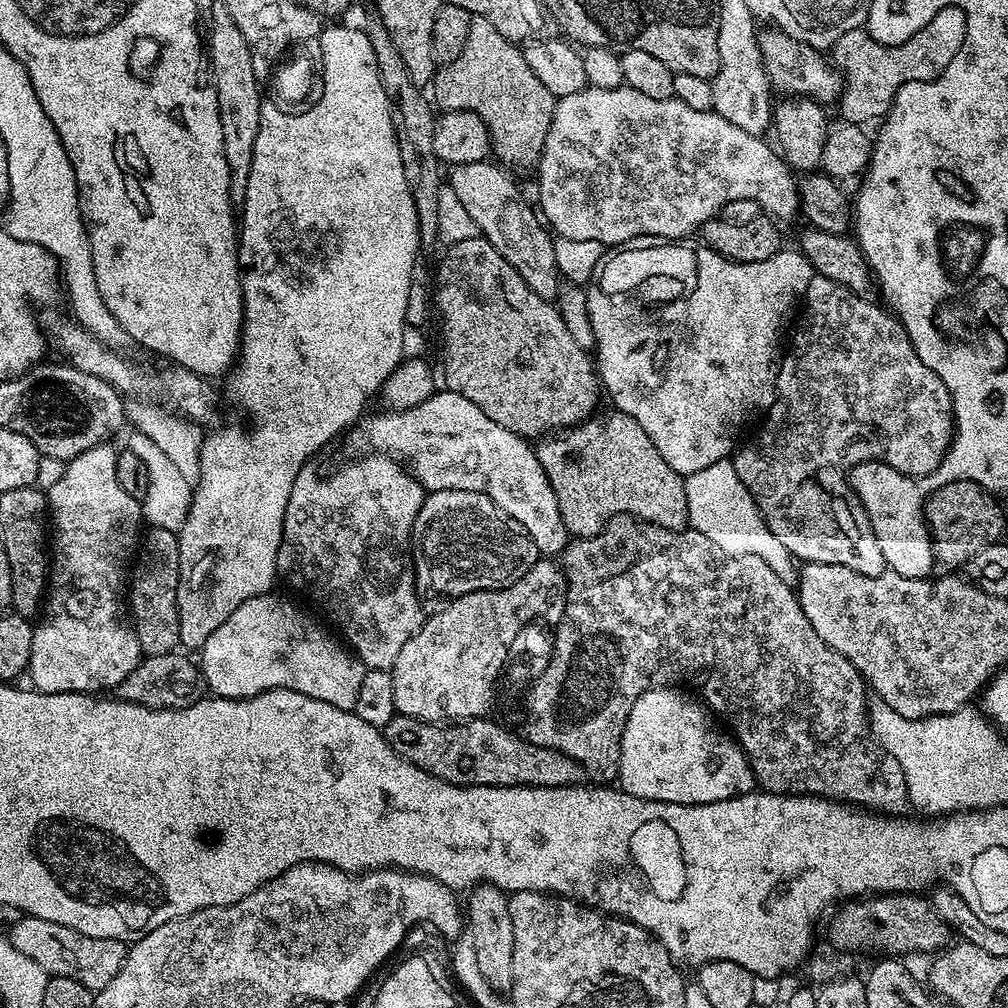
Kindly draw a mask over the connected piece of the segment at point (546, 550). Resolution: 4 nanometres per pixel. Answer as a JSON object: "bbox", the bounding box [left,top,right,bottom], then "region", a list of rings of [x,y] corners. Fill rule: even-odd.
{"bbox":[347,390,570,557],"region":[[[436,390],[431,398],[415,404],[413,408],[384,410],[381,416],[370,416],[361,419],[347,433],[348,444],[356,451],[353,453],[371,450],[400,461],[428,492],[470,490],[486,494],[507,516],[514,518],[514,522],[518,522],[526,530],[526,534],[530,534],[534,546],[538,546],[545,557],[559,557],[568,547],[570,537],[558,510],[558,498],[554,498],[554,490],[542,470],[542,462],[538,462],[535,447],[525,437],[506,430],[506,426],[498,426],[494,418],[486,418],[486,414],[482,414],[482,410],[478,410],[478,406],[470,402],[470,398],[462,398],[462,394],[457,392]]]}

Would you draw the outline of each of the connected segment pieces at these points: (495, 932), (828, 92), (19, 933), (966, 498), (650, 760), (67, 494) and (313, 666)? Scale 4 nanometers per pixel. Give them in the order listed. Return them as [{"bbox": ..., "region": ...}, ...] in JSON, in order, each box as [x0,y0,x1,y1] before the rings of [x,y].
[{"bbox":[466,884,514,993],"region":[[[477,884],[467,896],[466,936],[474,946],[478,970],[482,970],[482,978],[490,982],[494,991],[511,993],[514,978],[514,922],[510,922],[509,893],[493,884]]]},{"bbox":[759,26,842,102],"region":[[[768,26],[759,33],[760,53],[768,83],[777,93],[785,97],[807,98],[817,102],[835,101],[842,91],[842,76],[834,67],[831,59],[821,49],[811,48],[790,38],[790,34],[781,32],[775,26]]]},{"bbox":[10,915,128,994],"region":[[[21,915],[17,924],[11,925],[10,939],[14,950],[22,950],[26,958],[34,958],[52,976],[74,978],[74,982],[82,982],[93,994],[102,991],[122,970],[124,959],[128,956],[125,941],[110,938],[90,938],[78,934],[78,930],[70,930],[70,926],[58,926],[58,922],[46,922],[46,918],[34,918]]]},{"bbox":[924,480,1005,570],"region":[[[973,480],[950,482],[949,485],[942,486],[941,489],[929,493],[927,500],[924,502],[924,516],[932,538],[935,563],[940,566],[945,564],[948,567],[945,569],[948,570],[959,569],[956,568],[959,564],[960,567],[967,565],[968,560],[974,558],[974,554],[978,554],[978,550],[986,550],[986,546],[999,544],[1005,539],[1005,509],[1000,507],[999,500],[991,492],[980,487]]]},{"bbox":[619,686,757,804],"region":[[[676,686],[648,688],[640,695],[638,702],[634,702],[622,734],[619,787],[638,798],[675,804],[722,802],[753,791],[757,787],[756,776],[739,743],[731,735],[723,736],[716,729],[717,721],[713,713],[695,695],[680,690]]]},{"bbox":[27,442,142,694],"region":[[[105,442],[67,461],[62,478],[46,492],[50,524],[56,527],[54,559],[46,589],[44,624],[37,623],[33,627],[34,642],[30,646],[27,670],[27,675],[36,683],[33,685],[41,692],[104,694],[107,688],[119,689],[122,678],[126,678],[142,659],[140,640],[126,615],[125,597],[124,600],[120,597],[123,592],[125,595],[126,573],[142,536],[142,504],[119,486],[115,474],[118,452],[112,446]]]},{"bbox":[198,595,366,711],"region":[[[276,595],[255,596],[242,602],[242,606],[238,606],[238,610],[234,610],[234,614],[230,614],[230,618],[206,638],[198,652],[198,667],[207,691],[209,688],[212,691],[209,693],[222,700],[249,700],[263,692],[285,688],[318,698],[318,702],[330,702],[330,706],[338,706],[338,710],[353,711],[366,671],[360,657],[349,651],[339,639],[331,640],[306,613],[299,612],[290,601]]]}]

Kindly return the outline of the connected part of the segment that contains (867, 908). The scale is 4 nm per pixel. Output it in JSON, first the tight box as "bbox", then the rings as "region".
{"bbox":[829,894,949,958],"region":[[[877,894],[853,898],[841,903],[831,916],[829,942],[836,948],[846,948],[850,952],[880,952],[876,954],[888,958],[908,958],[904,956],[911,952],[939,953],[949,943],[948,925],[920,894]]]}

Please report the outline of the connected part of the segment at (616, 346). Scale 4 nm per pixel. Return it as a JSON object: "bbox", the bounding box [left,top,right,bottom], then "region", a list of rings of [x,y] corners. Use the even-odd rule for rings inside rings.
{"bbox":[587,240,814,477],"region":[[[630,240],[626,246],[617,247],[615,250],[609,251],[604,259],[600,261],[600,267],[596,270],[594,282],[587,285],[588,314],[590,326],[593,328],[593,336],[596,339],[594,349],[594,364],[598,369],[598,380],[602,385],[603,391],[608,392],[608,396],[612,399],[611,407],[617,412],[626,414],[630,418],[634,418],[634,422],[638,422],[638,426],[642,426],[642,430],[646,430],[646,438],[650,438],[650,442],[654,442],[654,446],[658,446],[658,454],[662,454],[662,458],[666,458],[666,466],[670,466],[675,472],[682,477],[693,476],[698,470],[706,470],[706,466],[714,466],[714,462],[719,460],[727,460],[733,455],[734,443],[732,444],[732,427],[740,428],[748,419],[751,418],[752,412],[759,410],[767,410],[776,400],[776,374],[778,365],[782,359],[782,347],[780,348],[780,339],[784,336],[784,327],[788,324],[788,319],[792,316],[792,311],[797,311],[798,305],[804,299],[804,291],[810,286],[814,275],[812,264],[798,250],[781,250],[775,252],[770,258],[766,258],[762,262],[738,262],[737,260],[728,260],[724,256],[719,256],[713,248],[700,246],[695,252],[692,248],[687,248],[684,242],[644,242],[640,240]]]}

